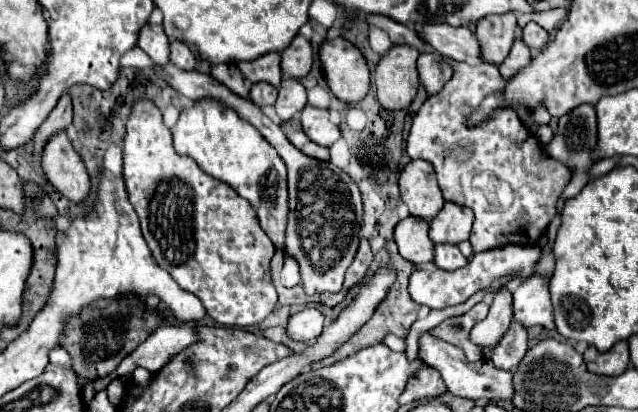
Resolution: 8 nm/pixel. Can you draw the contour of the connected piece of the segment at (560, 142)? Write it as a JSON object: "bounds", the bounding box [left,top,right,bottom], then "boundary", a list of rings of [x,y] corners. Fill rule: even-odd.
{"bounds":[547,105,595,237],"boundary":[[[579,105],[579,109],[573,109],[571,113],[567,113],[567,117],[559,119],[559,131],[557,135],[553,137],[553,141],[547,145],[547,151],[551,157],[555,157],[557,161],[561,161],[563,165],[569,165],[571,169],[575,169],[575,177],[571,179],[571,183],[563,189],[559,201],[557,201],[557,217],[551,221],[549,225],[549,235],[555,237],[555,231],[559,229],[559,221],[561,221],[561,209],[563,209],[563,203],[565,199],[571,199],[575,197],[583,187],[585,183],[589,181],[589,173],[587,169],[595,163],[591,161],[591,145],[595,145],[595,107],[591,105]]]}

